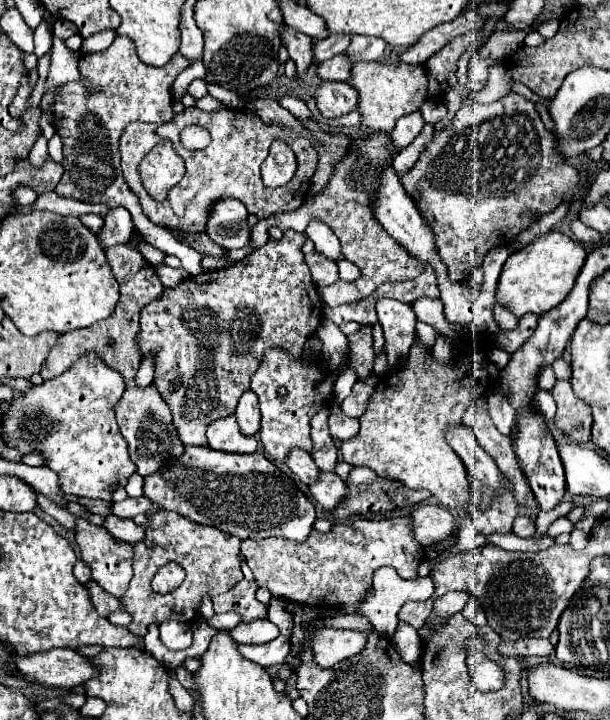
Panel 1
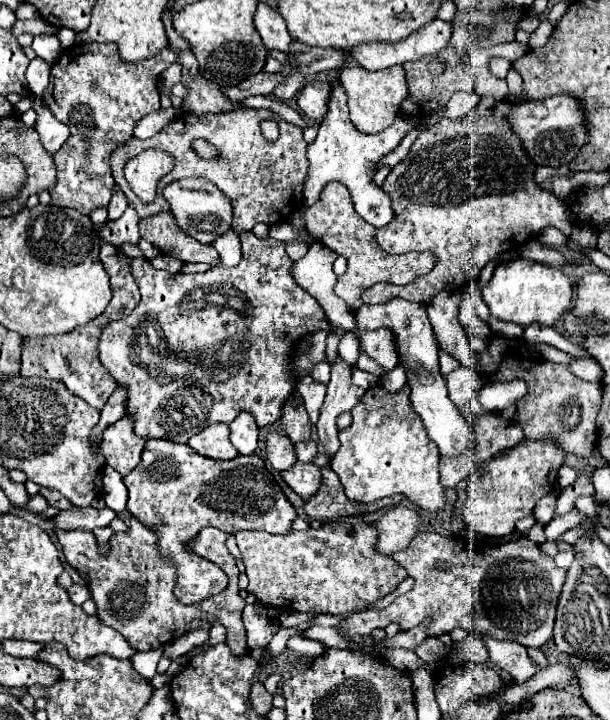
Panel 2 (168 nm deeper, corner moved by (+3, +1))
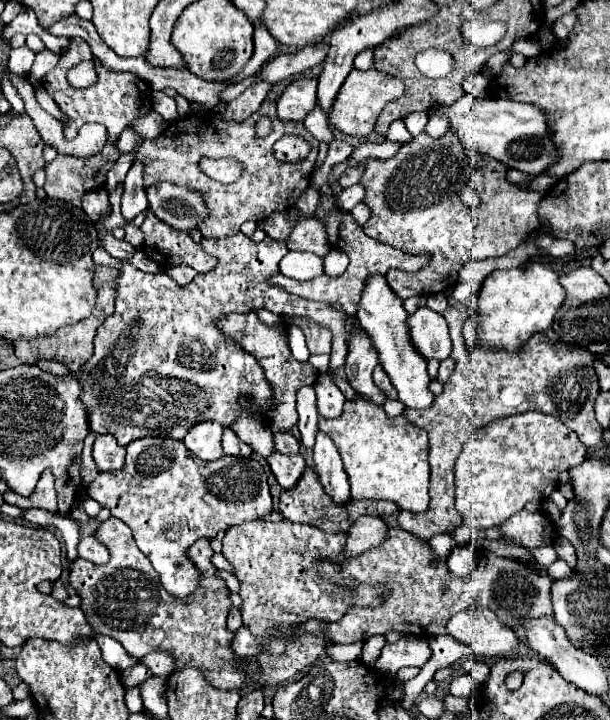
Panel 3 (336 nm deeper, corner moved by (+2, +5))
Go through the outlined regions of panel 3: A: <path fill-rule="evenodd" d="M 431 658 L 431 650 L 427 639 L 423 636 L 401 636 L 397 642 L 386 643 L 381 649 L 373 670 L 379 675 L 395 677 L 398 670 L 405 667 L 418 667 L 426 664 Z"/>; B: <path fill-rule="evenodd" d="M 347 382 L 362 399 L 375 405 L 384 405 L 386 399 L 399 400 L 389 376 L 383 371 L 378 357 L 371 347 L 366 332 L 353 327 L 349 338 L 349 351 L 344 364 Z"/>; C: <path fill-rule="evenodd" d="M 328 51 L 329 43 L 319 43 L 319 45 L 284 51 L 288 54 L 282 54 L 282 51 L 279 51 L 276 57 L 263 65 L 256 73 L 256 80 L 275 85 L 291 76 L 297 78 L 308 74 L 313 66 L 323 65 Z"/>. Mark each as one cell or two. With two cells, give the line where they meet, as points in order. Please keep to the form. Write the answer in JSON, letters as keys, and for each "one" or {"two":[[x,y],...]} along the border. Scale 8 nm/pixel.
{"A":"one","B":{"two":[[378,362],[372,371],[372,381],[386,398]]},"C":"one"}

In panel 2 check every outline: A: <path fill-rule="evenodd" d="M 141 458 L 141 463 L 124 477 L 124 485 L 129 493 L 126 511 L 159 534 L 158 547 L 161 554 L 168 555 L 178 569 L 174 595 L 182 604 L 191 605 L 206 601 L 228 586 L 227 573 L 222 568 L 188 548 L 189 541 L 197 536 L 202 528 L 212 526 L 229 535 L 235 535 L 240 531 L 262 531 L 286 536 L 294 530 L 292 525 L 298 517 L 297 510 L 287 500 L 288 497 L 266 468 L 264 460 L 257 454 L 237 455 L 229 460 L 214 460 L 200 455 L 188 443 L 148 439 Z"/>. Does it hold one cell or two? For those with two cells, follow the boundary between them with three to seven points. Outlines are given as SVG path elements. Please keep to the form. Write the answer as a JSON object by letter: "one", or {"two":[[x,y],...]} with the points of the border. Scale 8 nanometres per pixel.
{"A":"one"}

